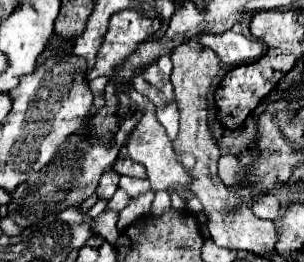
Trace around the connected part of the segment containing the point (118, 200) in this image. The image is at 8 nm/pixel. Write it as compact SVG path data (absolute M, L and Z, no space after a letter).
M117 189L117 191L115 191L115 195L111 197L111 201L109 201L107 209L121 211L121 209L125 209L125 207L129 205L129 201L131 201L131 197L129 197L129 195L127 195L123 189Z

